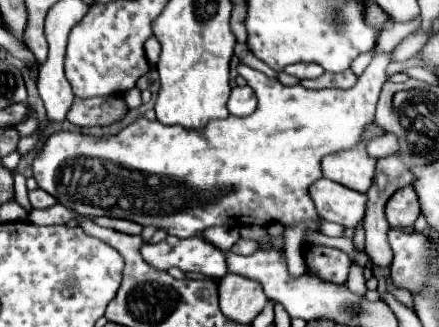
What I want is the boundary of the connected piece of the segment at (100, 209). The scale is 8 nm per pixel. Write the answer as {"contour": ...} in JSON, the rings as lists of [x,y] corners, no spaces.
{"contour":[[[391,53],[375,55],[371,65],[363,71],[357,85],[351,89],[305,89],[303,85],[285,87],[277,79],[265,77],[261,71],[239,63],[237,73],[253,87],[259,103],[255,113],[247,117],[229,115],[227,119],[211,121],[205,129],[187,131],[179,125],[163,125],[139,117],[113,137],[93,139],[81,133],[61,131],[43,143],[43,149],[33,161],[33,177],[37,185],[59,199],[61,205],[77,211],[79,215],[93,217],[119,217],[139,225],[155,225],[167,229],[175,237],[193,237],[207,227],[265,227],[271,221],[287,225],[285,249],[287,269],[291,277],[305,273],[303,257],[297,257],[305,229],[317,229],[317,211],[307,195],[309,185],[323,177],[321,159],[329,153],[353,149],[365,133],[365,127],[373,123],[381,85],[385,83],[385,67],[391,63]]]}

